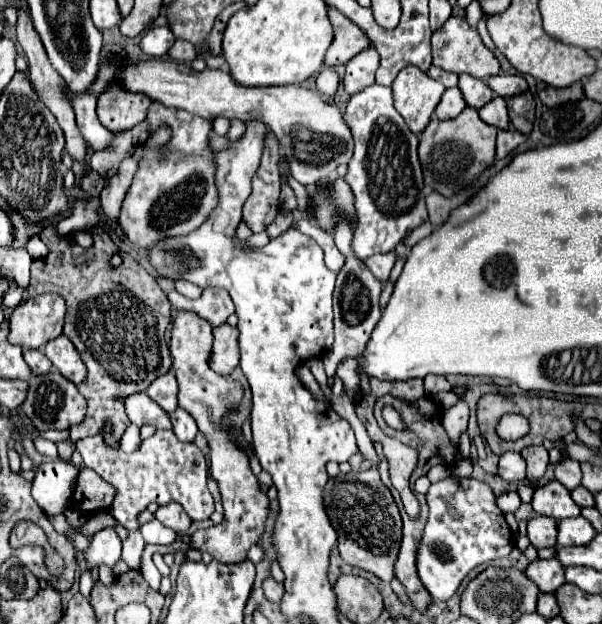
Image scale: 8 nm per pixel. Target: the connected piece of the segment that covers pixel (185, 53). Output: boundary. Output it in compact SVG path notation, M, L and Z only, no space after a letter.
M177 39L173 43L173 47L167 51L167 57L173 59L173 61L179 61L179 63L191 63L197 57L197 51L195 51L193 43Z

